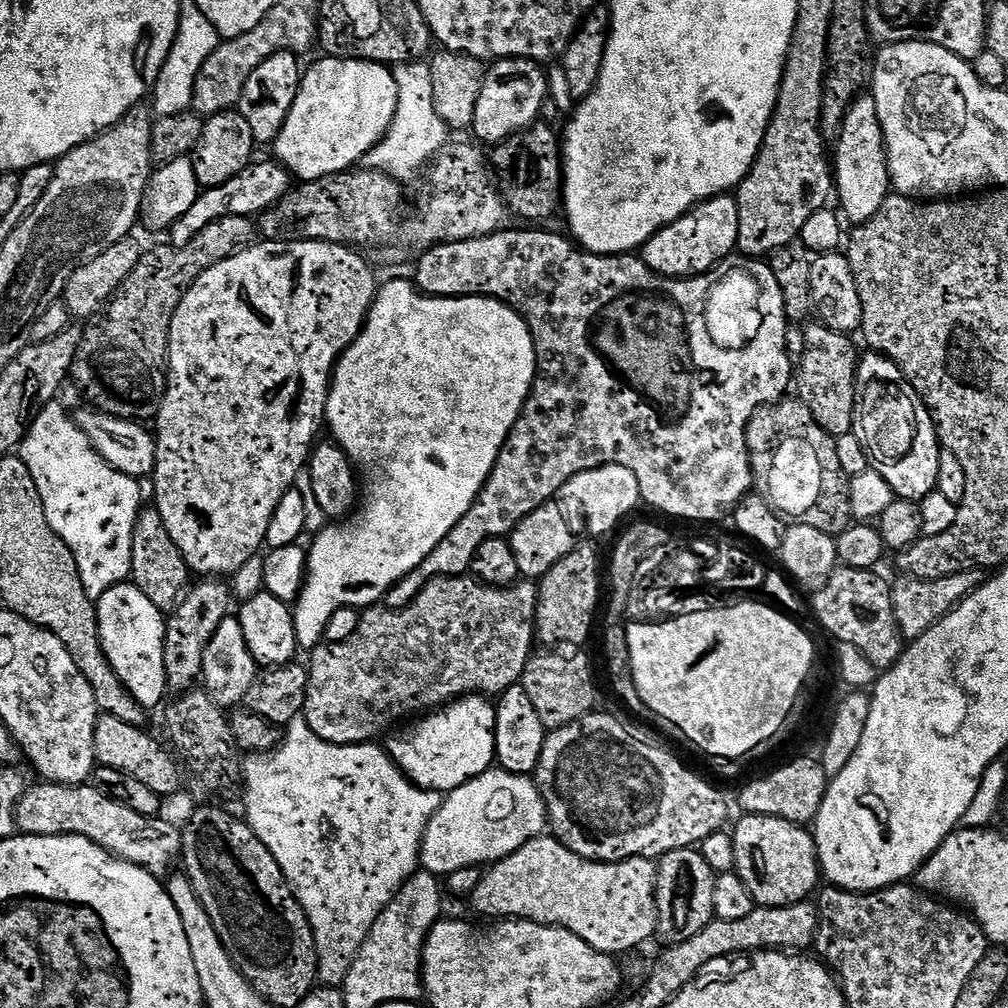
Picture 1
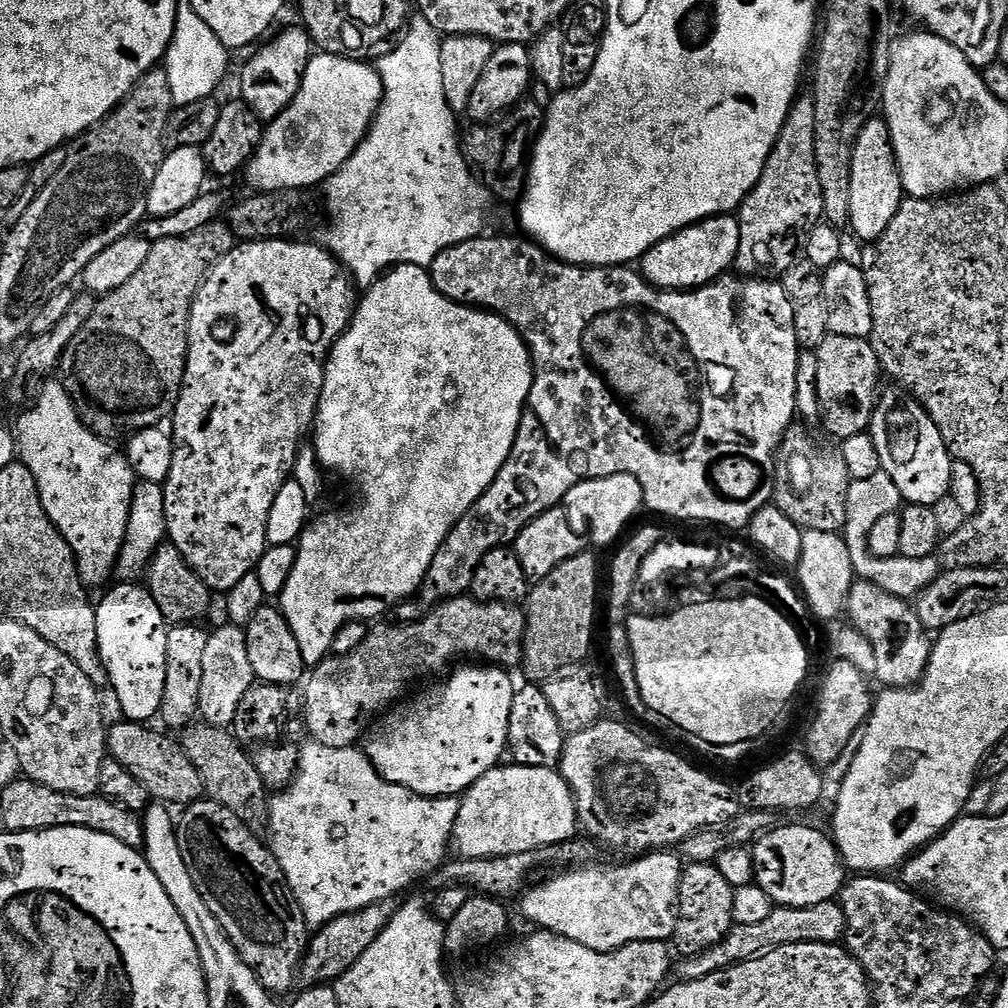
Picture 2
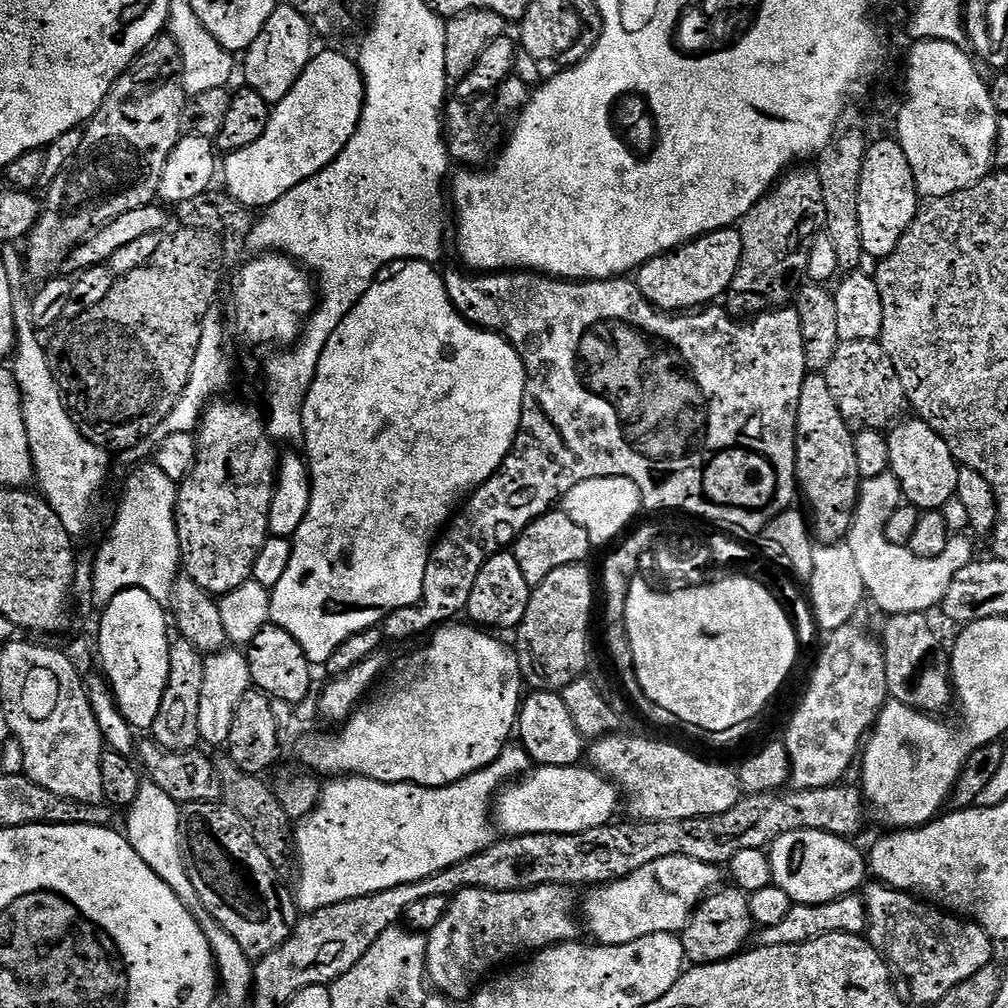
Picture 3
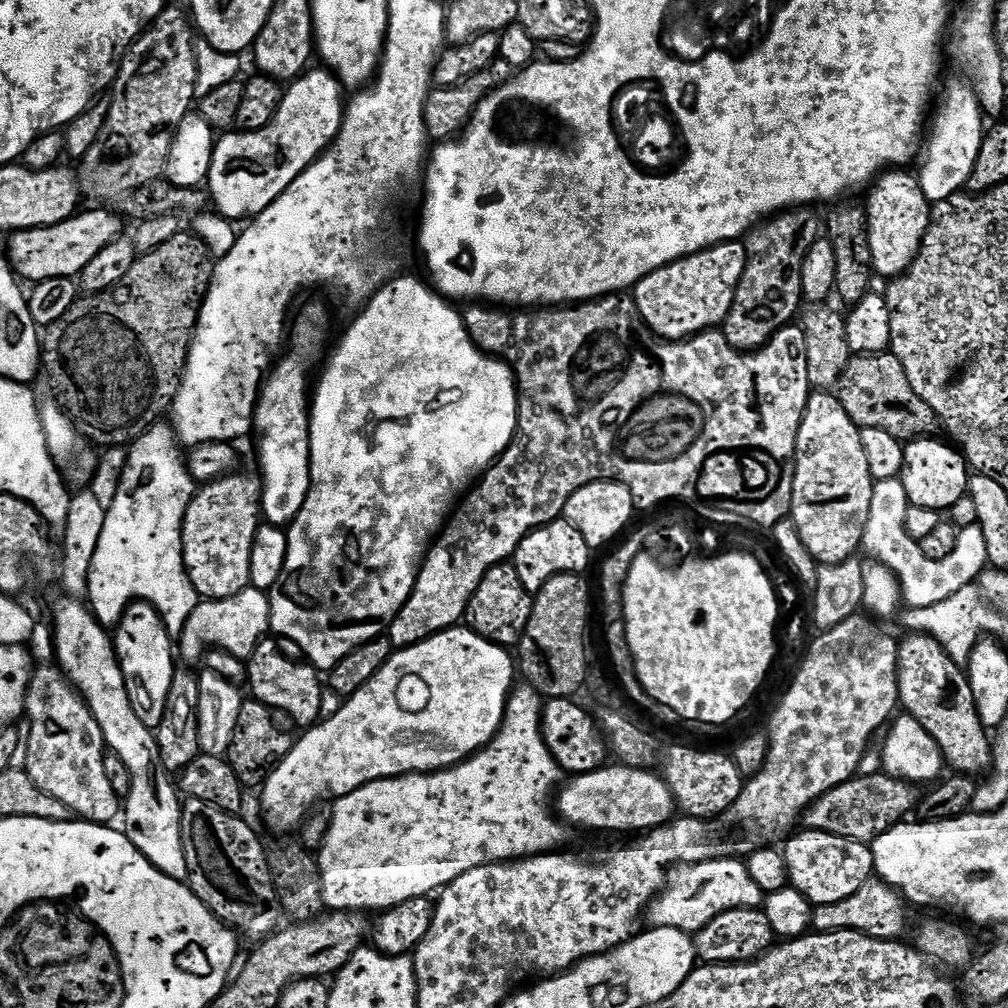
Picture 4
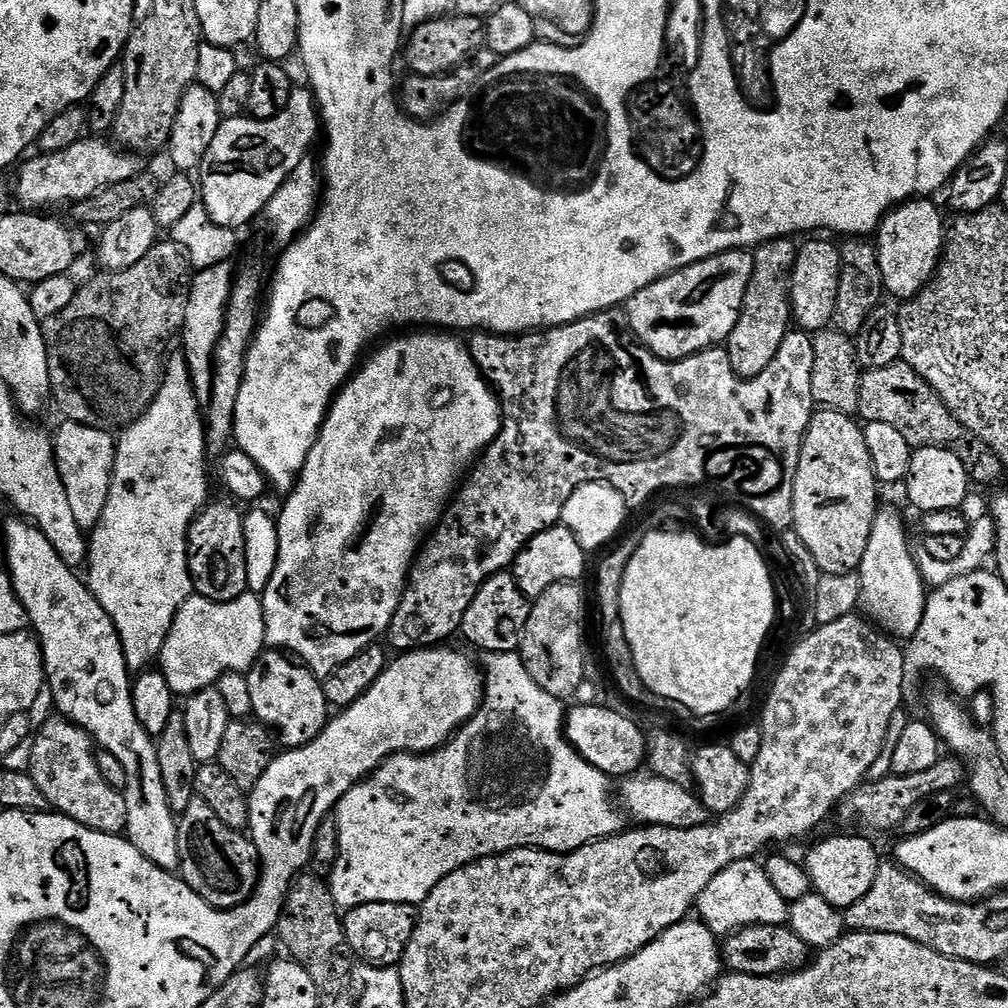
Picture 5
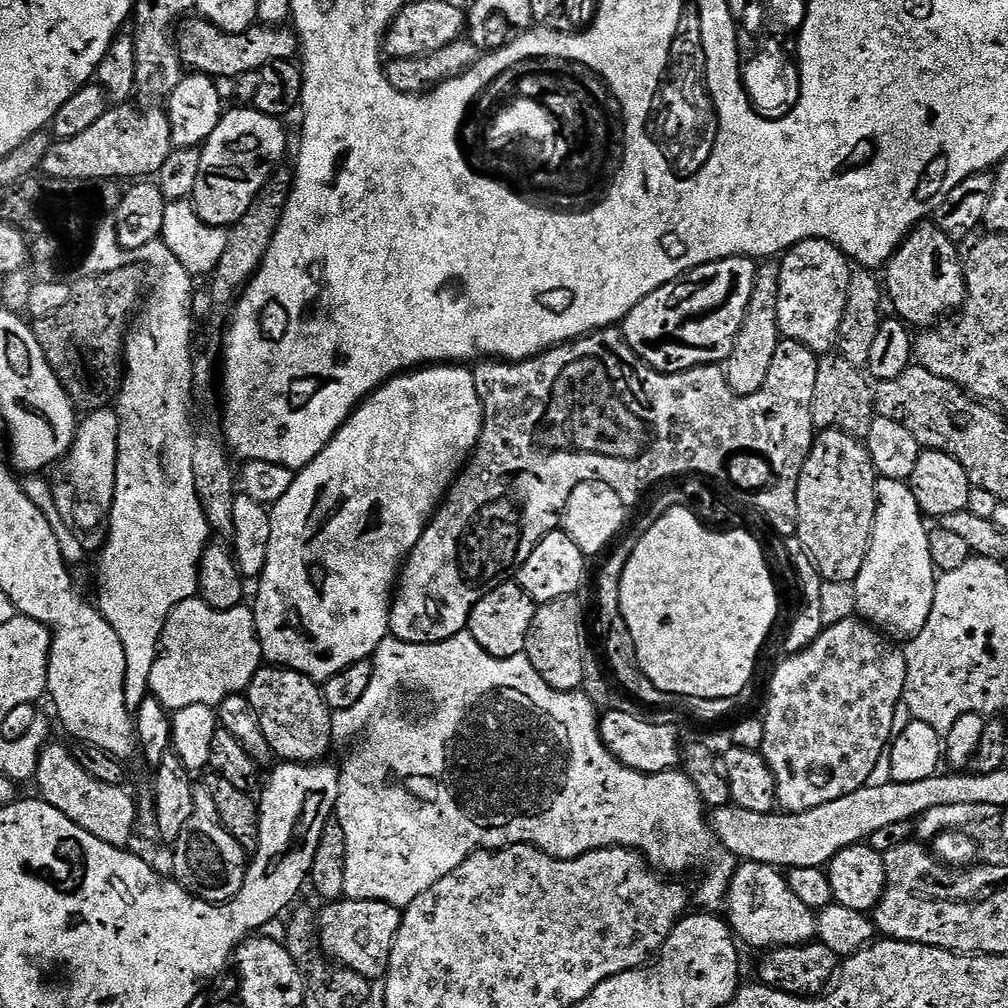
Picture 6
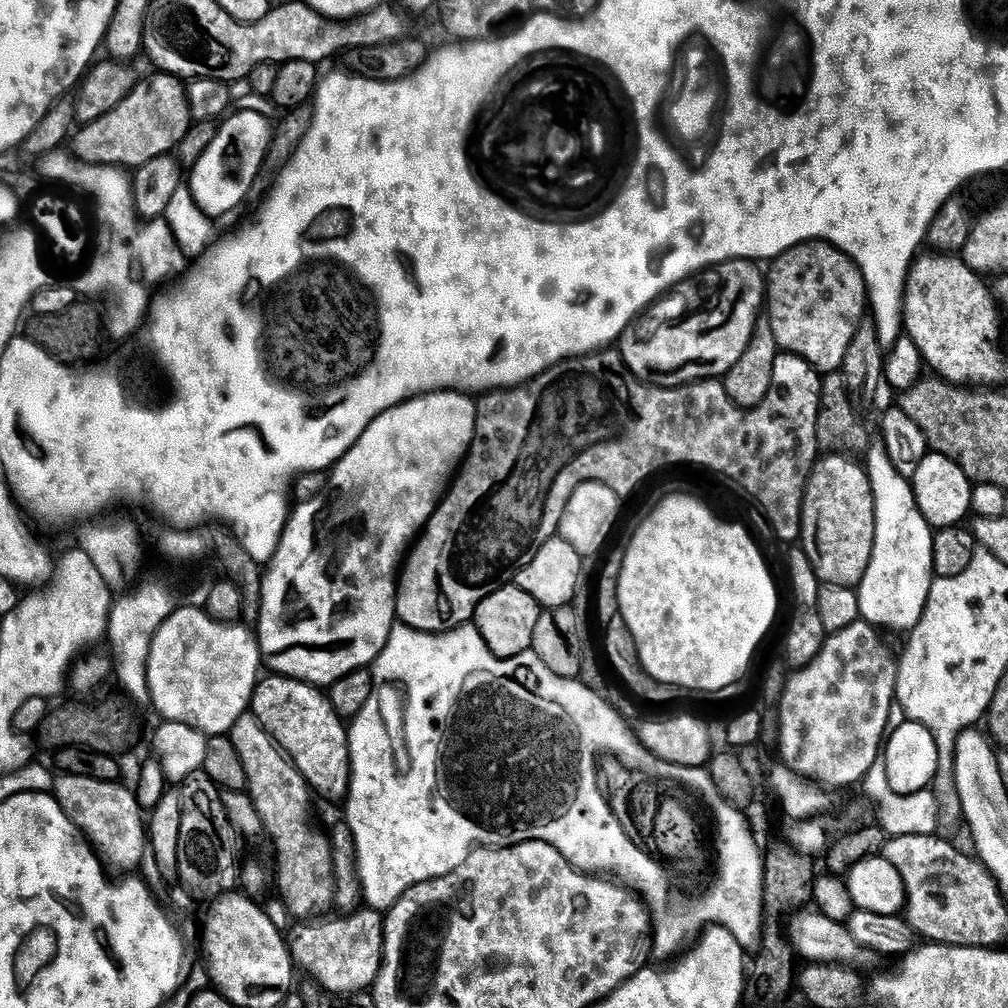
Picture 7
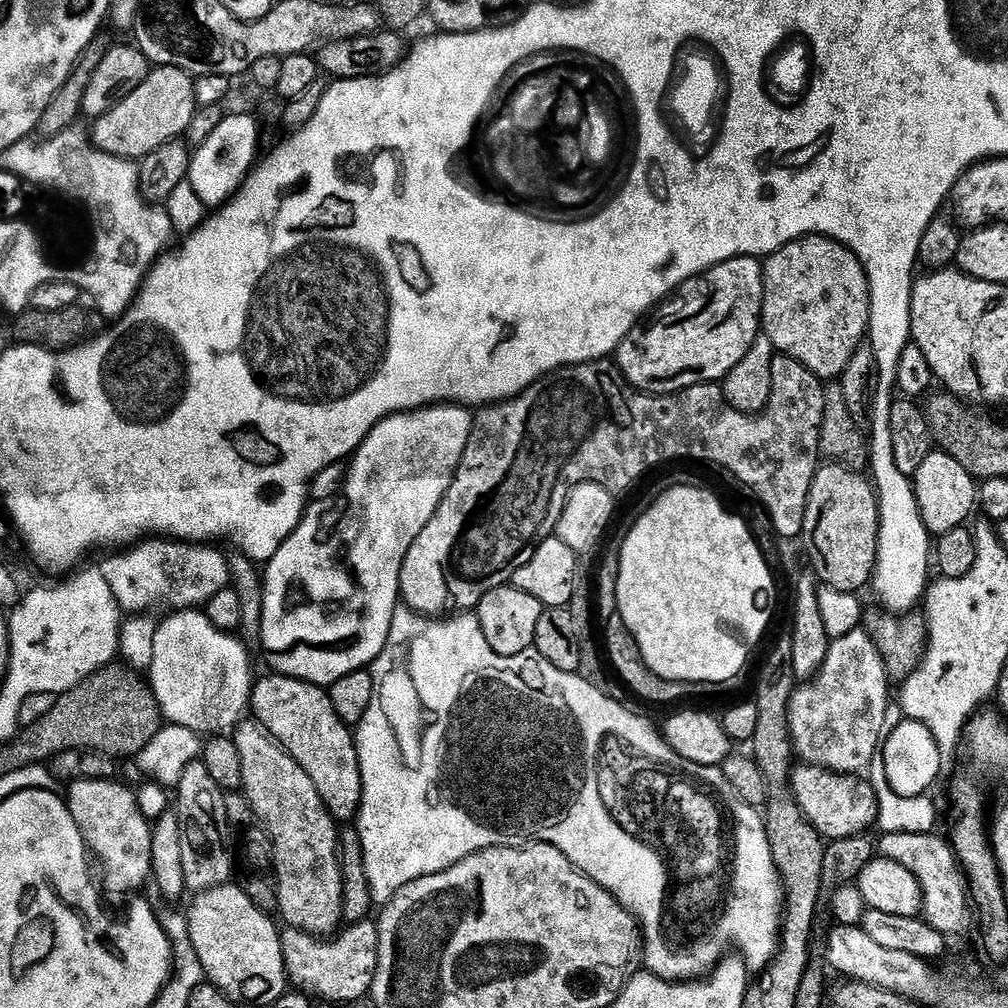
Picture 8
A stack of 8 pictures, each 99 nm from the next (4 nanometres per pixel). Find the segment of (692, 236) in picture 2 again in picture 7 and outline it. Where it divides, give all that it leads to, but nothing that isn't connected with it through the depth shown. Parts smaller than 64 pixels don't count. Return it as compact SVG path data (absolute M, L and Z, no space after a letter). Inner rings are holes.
M728 260L715 265L714 270L681 280L656 303L649 304L620 335L618 351L624 367L635 379L658 388L679 388L681 384L694 384L697 380L723 378L752 341L756 321L766 304L766 276L756 268L759 267L751 260Z

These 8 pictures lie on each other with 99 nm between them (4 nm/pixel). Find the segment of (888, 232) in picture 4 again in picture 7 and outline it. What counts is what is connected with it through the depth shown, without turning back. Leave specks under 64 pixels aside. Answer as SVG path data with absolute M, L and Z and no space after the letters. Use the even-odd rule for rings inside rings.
M956 254L921 255L908 271L908 281L904 287L904 328L906 335L918 346L924 355L924 363L933 368L937 377L952 384L965 386L996 386L1003 378L1002 360L991 343L998 332L998 302L991 287L988 288L980 273Z

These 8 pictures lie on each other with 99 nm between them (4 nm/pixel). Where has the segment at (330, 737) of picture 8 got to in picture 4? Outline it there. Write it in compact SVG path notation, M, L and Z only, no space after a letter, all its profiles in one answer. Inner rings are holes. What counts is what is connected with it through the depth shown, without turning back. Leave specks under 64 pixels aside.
M264 638L254 650L251 659L247 661L248 679L247 687L252 687L251 695L260 700L267 708L277 713L285 712L296 724L311 726L321 719L320 707L324 704L324 692L322 680L318 677L317 669L307 662L299 664L291 660L286 653L280 652L272 638Z

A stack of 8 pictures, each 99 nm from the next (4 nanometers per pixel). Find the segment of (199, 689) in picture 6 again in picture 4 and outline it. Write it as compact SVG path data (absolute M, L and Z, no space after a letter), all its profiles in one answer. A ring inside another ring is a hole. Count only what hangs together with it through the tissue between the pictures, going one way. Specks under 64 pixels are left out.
M250 586L234 598L201 601L178 638L179 657L192 662L199 657L201 659L208 649L220 648L240 659L251 659L254 650L271 629L268 597L267 593Z

